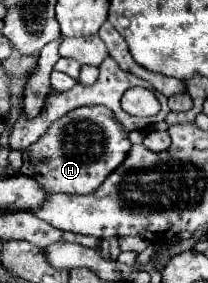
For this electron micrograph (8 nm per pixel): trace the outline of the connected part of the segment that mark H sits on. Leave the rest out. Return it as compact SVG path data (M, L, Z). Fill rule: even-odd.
M78 107L56 121L44 137L24 151L22 173L42 183L48 193L78 193L86 195L98 189L98 185L124 161L130 139L126 129L114 119L110 109Z

